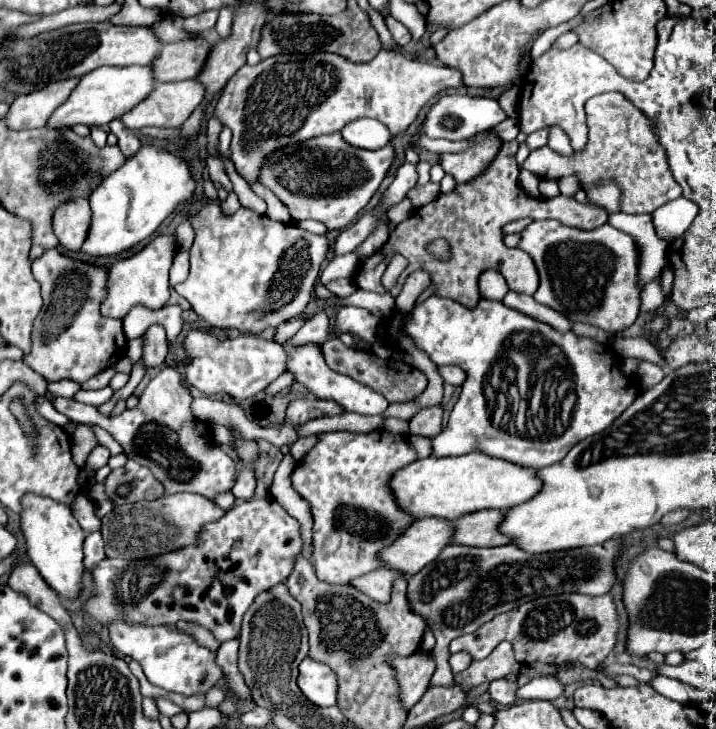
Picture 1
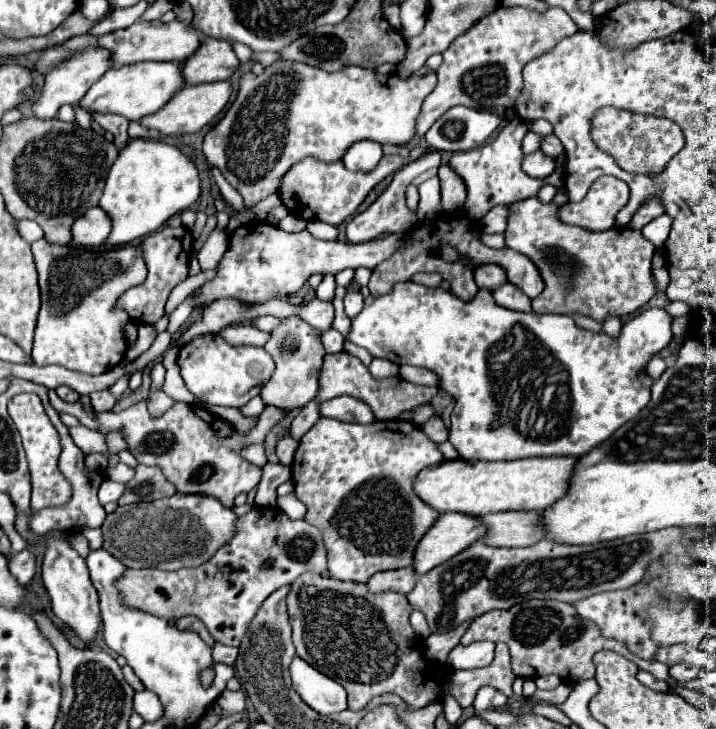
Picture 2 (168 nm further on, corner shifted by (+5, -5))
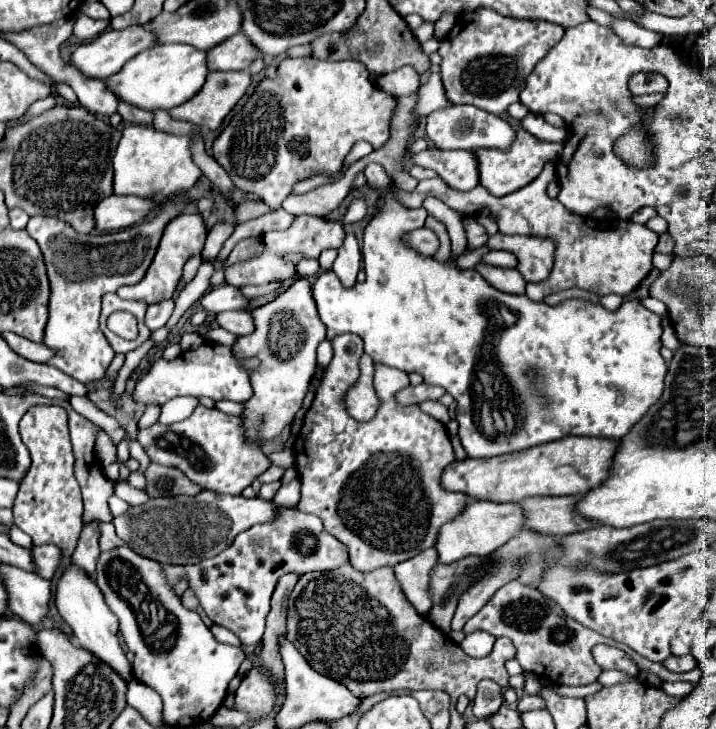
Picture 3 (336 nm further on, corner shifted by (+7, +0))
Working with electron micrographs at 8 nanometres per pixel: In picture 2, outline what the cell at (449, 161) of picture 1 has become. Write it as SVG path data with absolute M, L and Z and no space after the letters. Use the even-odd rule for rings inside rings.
M514 119L514 129L504 127L496 139L492 139L490 143L482 145L482 149L478 149L476 157L472 153L474 149L470 149L466 153L454 153L452 155L450 165L464 179L466 189L468 189L468 199L466 199L464 211L468 217L472 217L472 221L480 223L482 217L496 205L510 205L514 201L522 201L526 197L532 197L544 185L554 185L556 189L560 189L564 185L560 171L554 171L550 177L544 177L544 179L528 177L522 171L522 159L524 159L522 139L524 139L526 131L528 131L526 121Z

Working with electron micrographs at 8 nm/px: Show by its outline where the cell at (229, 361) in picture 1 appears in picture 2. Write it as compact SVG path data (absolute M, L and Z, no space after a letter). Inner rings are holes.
M200 335L178 355L180 375L186 389L208 405L242 407L260 393L260 387L274 373L274 361L262 347L232 347L220 335Z

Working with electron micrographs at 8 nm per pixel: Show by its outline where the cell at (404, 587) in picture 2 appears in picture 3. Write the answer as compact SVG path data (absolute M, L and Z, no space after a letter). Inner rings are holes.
M428 548L418 556L404 560L392 568L406 598L420 616L426 616L432 606L432 600L428 598L428 576L436 564L436 550Z

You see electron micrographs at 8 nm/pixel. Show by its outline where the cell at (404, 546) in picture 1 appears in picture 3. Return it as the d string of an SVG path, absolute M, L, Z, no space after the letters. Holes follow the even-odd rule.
M468 500L464 512L454 516L452 522L444 524L436 538L436 552L440 564L450 564L464 556L488 556L488 552L496 552L496 548L504 546L512 536L516 536L522 528L524 516L516 504L496 504L496 502L482 502L482 500Z

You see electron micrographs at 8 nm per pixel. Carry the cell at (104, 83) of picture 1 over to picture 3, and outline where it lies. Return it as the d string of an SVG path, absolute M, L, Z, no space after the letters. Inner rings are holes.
M162 44L146 48L124 64L124 68L106 78L106 88L122 102L154 112L156 108L170 110L190 100L204 84L208 74L206 52L200 52L186 44Z

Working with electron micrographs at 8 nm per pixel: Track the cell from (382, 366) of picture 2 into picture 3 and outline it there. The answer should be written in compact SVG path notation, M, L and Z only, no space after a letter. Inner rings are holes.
M342 334L332 340L332 348L334 358L326 368L324 382L316 392L312 408L306 412L302 430L294 444L296 472L302 482L302 498L296 508L300 512L316 514L324 522L324 530L348 548L350 566L358 572L372 572L382 566L394 566L426 548L432 548L440 526L460 514L468 496L446 492L440 486L444 466L454 462L454 452L444 424L420 412L418 406L400 406L394 402L394 394L408 386L408 374L398 368L375 363L374 388L380 398L380 408L372 420L358 422L344 412L343 399L344 392L359 378L363 342L356 334Z

